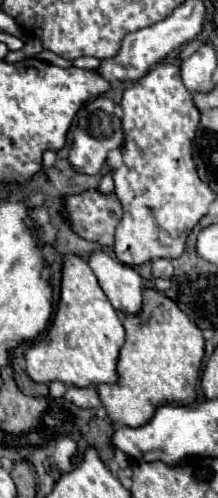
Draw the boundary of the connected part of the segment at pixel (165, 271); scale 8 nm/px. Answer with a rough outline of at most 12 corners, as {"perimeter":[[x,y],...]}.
{"perimeter":[[154,259],[152,275],[170,279],[172,267],[170,259]]}

